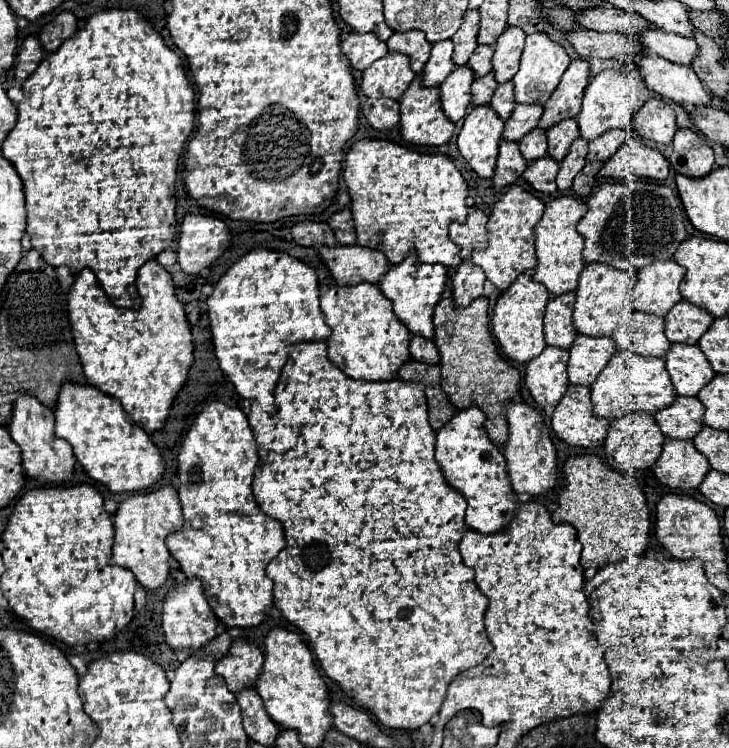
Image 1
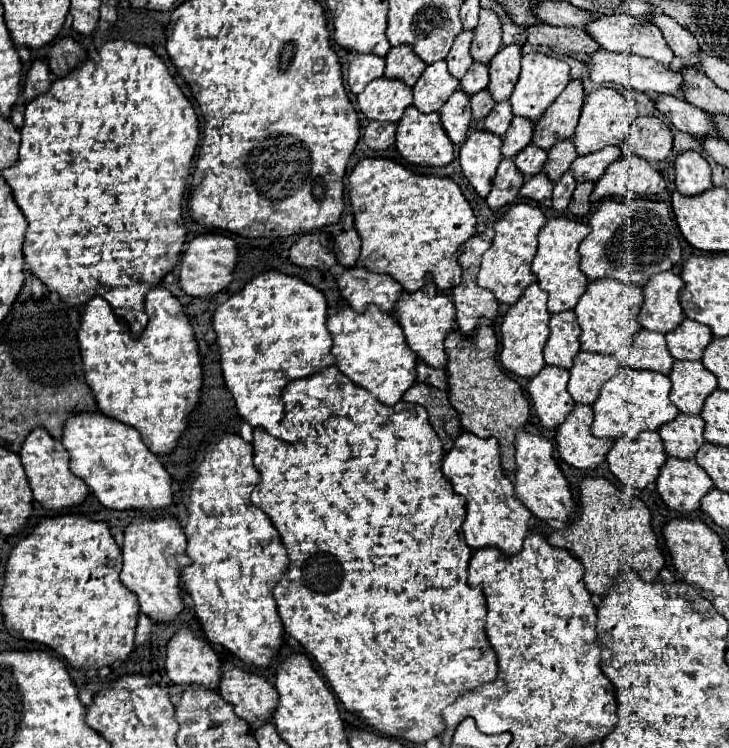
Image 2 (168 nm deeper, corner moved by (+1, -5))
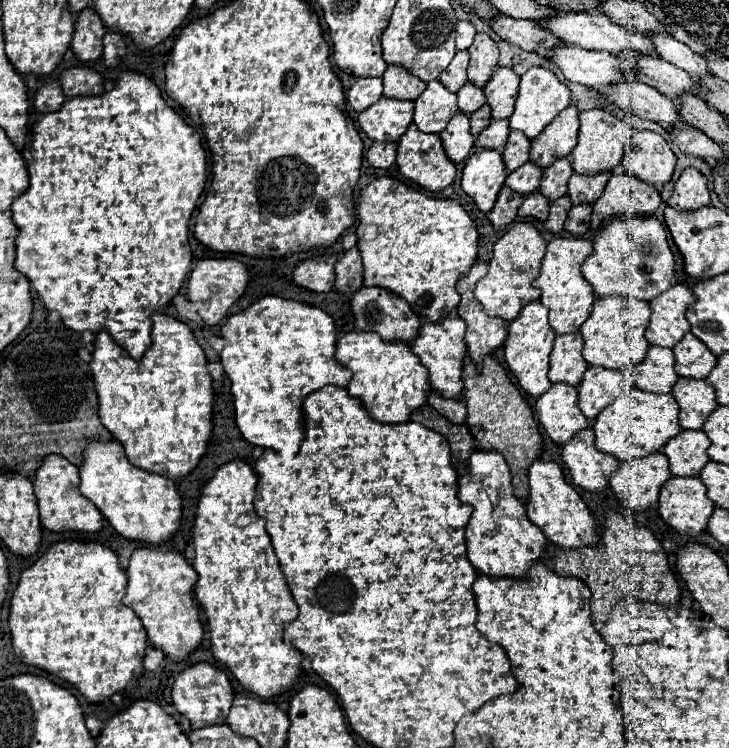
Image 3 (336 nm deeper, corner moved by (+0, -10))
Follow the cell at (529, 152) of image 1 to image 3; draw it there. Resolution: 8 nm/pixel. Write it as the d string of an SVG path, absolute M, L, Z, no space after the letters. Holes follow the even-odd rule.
M528 160L528 162L526 162L526 164L522 164L520 168L512 170L512 172L508 174L508 178L506 178L506 182L504 182L504 184L506 184L506 186L510 186L514 192L518 192L518 194L526 196L526 194L530 194L530 192L538 190L540 178L542 178L542 168Z

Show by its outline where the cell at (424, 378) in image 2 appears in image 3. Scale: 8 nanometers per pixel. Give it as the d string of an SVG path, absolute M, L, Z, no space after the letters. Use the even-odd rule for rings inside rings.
M432 390L428 396L428 404L434 406L442 416L446 416L454 424L464 424L466 418L466 404L460 398L446 398L440 392Z

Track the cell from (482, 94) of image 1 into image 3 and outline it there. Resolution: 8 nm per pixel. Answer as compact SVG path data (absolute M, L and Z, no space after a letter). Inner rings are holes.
M484 104L482 108L478 108L476 112L470 114L470 126L472 126L472 134L478 136L488 124L492 122L492 116L490 116L490 106Z

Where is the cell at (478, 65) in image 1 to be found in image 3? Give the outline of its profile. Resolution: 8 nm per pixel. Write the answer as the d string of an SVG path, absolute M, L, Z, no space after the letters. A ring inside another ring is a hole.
M466 82L460 92L458 92L458 108L460 112L466 112L466 114L472 114L474 110L478 110L480 106L486 104L486 94L480 86L472 84L472 82Z

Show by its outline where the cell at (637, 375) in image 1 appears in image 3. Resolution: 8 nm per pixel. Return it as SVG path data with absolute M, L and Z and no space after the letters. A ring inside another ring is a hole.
M634 386L606 406L594 420L596 448L616 456L618 460L634 460L660 450L682 428L678 424L678 404L672 394L654 394Z

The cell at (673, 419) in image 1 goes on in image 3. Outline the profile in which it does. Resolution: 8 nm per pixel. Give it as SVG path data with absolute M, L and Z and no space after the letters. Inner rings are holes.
M682 430L662 448L662 452L668 456L670 472L674 476L698 476L710 460L706 454L708 446L710 440L706 440L702 430Z

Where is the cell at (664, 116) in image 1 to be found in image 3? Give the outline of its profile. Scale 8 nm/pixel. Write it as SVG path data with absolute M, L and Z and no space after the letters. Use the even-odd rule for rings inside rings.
M642 130L632 136L622 164L626 166L626 172L644 182L666 184L672 178L676 156L660 134Z

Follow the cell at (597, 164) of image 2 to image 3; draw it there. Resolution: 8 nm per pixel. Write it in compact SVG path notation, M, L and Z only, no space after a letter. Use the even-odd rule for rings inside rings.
M574 172L568 182L568 196L572 204L584 204L584 202L592 204L604 192L604 186L610 180L610 176L612 172L600 172L592 176Z

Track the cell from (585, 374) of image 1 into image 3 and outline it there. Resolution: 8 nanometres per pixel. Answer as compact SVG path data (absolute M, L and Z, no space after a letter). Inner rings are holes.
M588 366L578 384L578 406L588 420L594 420L622 392L622 372L602 366Z

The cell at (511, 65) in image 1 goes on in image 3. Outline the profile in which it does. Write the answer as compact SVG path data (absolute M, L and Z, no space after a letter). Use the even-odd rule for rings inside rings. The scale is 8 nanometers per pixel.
M498 66L492 74L492 78L488 80L488 84L484 86L486 92L486 100L492 108L492 118L508 118L514 110L514 102L516 102L516 94L518 94L518 82L520 76L512 72L512 68L504 68Z

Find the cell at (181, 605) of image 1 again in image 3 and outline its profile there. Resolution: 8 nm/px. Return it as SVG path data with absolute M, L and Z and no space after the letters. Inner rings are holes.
M198 662L198 664L184 668L176 676L174 686L172 686L172 702L176 704L176 710L180 714L184 714L194 728L226 722L226 712L230 708L232 696L234 696L234 692L232 692L226 672L208 662Z

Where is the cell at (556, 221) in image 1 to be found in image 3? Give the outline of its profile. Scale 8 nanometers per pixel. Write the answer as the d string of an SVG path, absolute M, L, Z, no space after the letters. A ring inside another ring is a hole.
M558 236L546 248L546 256L542 258L540 264L540 276L534 280L534 286L542 290L540 302L550 310L548 318L556 334L576 332L592 310L596 294L592 292L588 280L580 272L580 266L590 252L592 252L592 240L578 236Z

